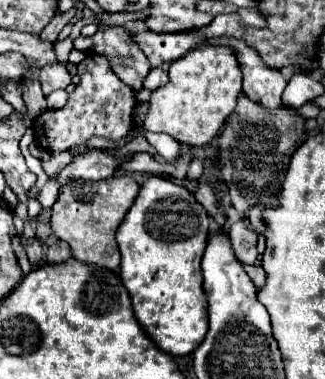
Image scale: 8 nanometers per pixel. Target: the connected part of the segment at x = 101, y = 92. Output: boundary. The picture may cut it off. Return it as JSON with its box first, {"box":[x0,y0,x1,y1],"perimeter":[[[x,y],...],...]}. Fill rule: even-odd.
{"box":[34,51,134,147],"perimeter":[[[88,51],[86,57],[78,63],[78,77],[80,83],[70,93],[68,103],[62,109],[48,109],[36,117],[34,133],[40,147],[74,147],[84,145],[92,137],[122,141],[134,129],[134,89],[118,79],[110,67],[108,57]]]}

